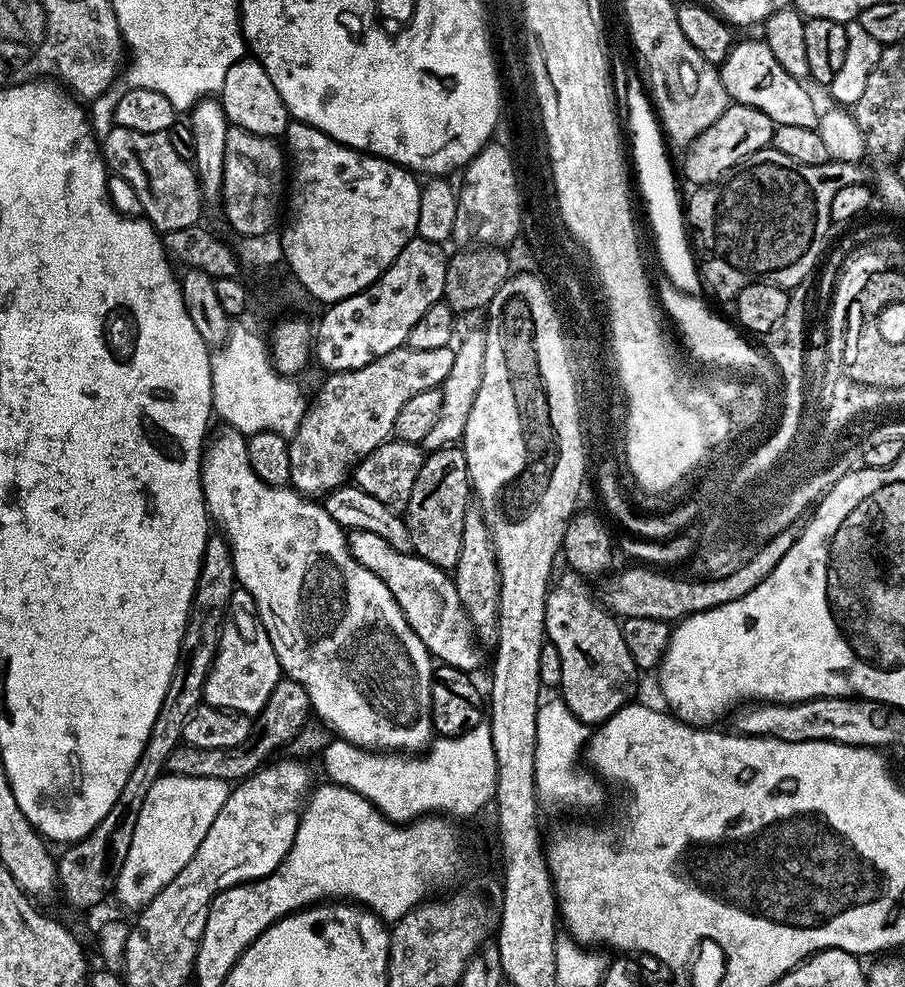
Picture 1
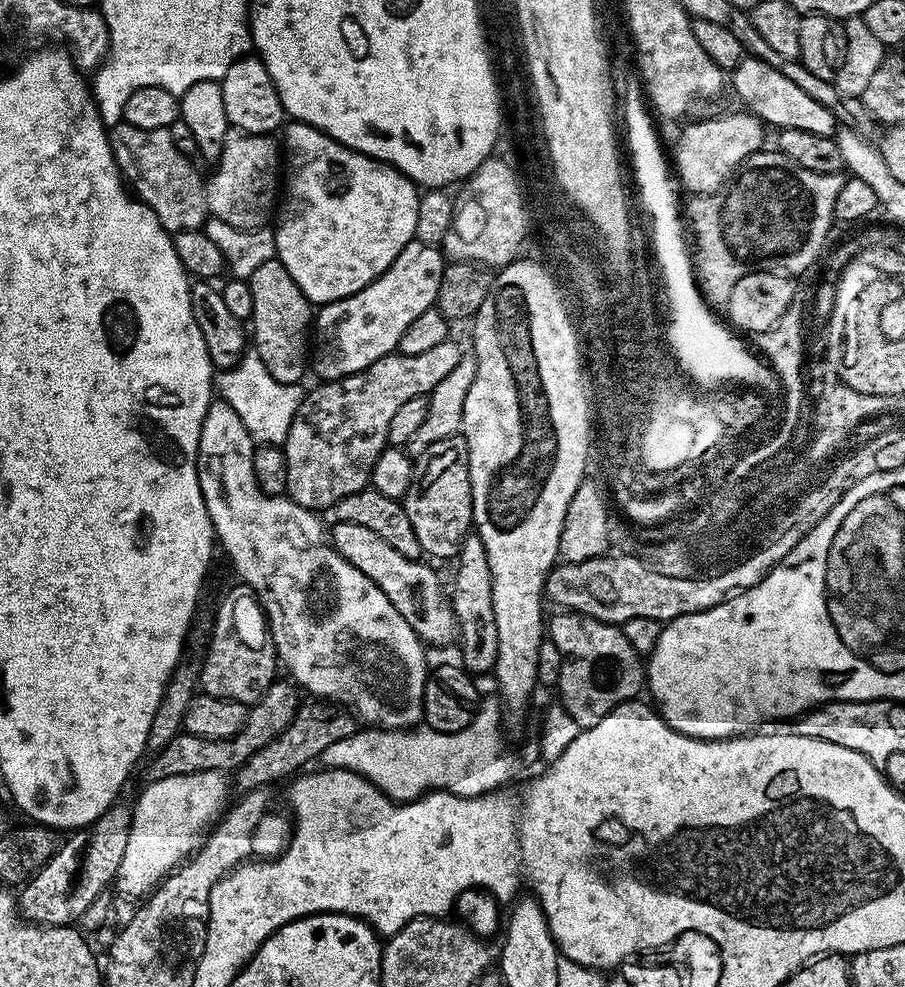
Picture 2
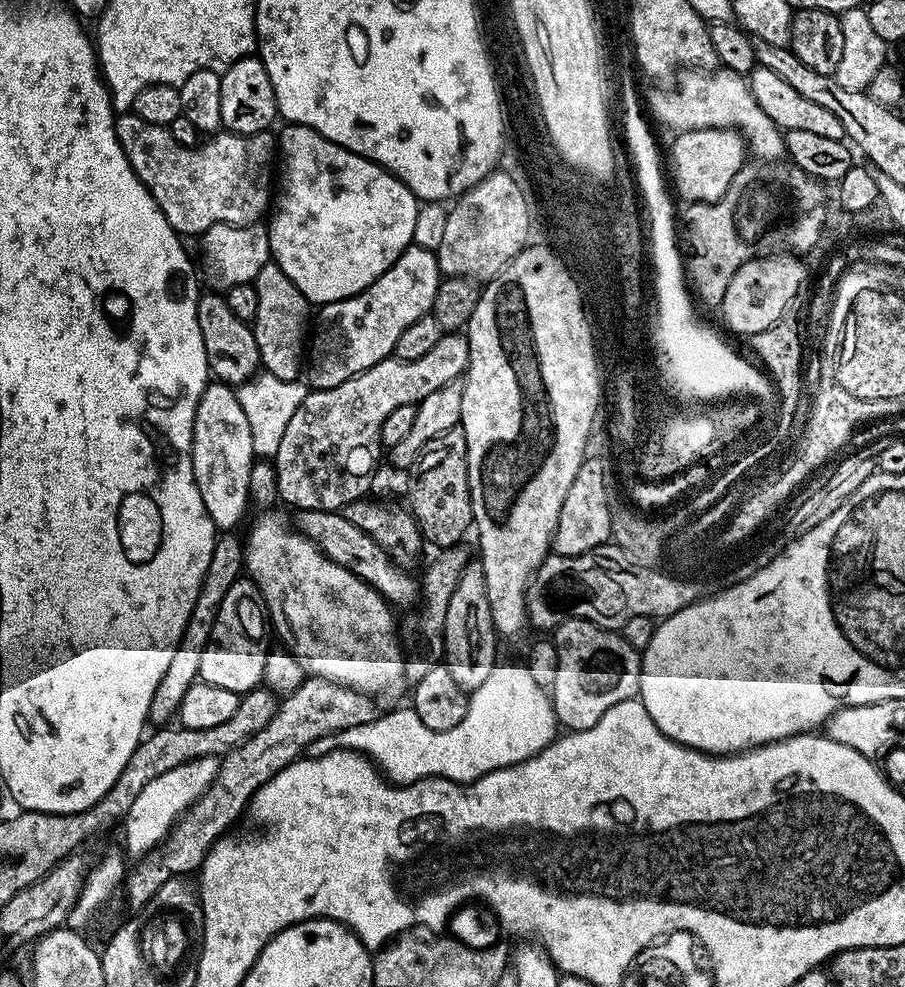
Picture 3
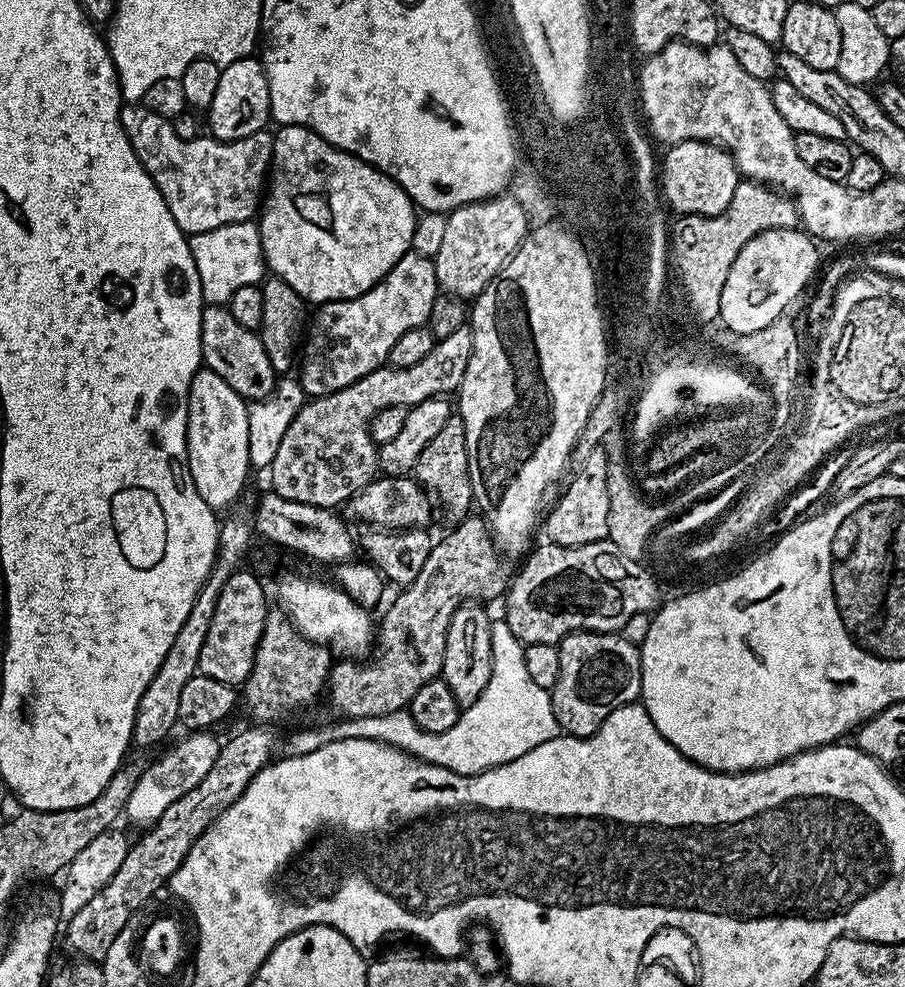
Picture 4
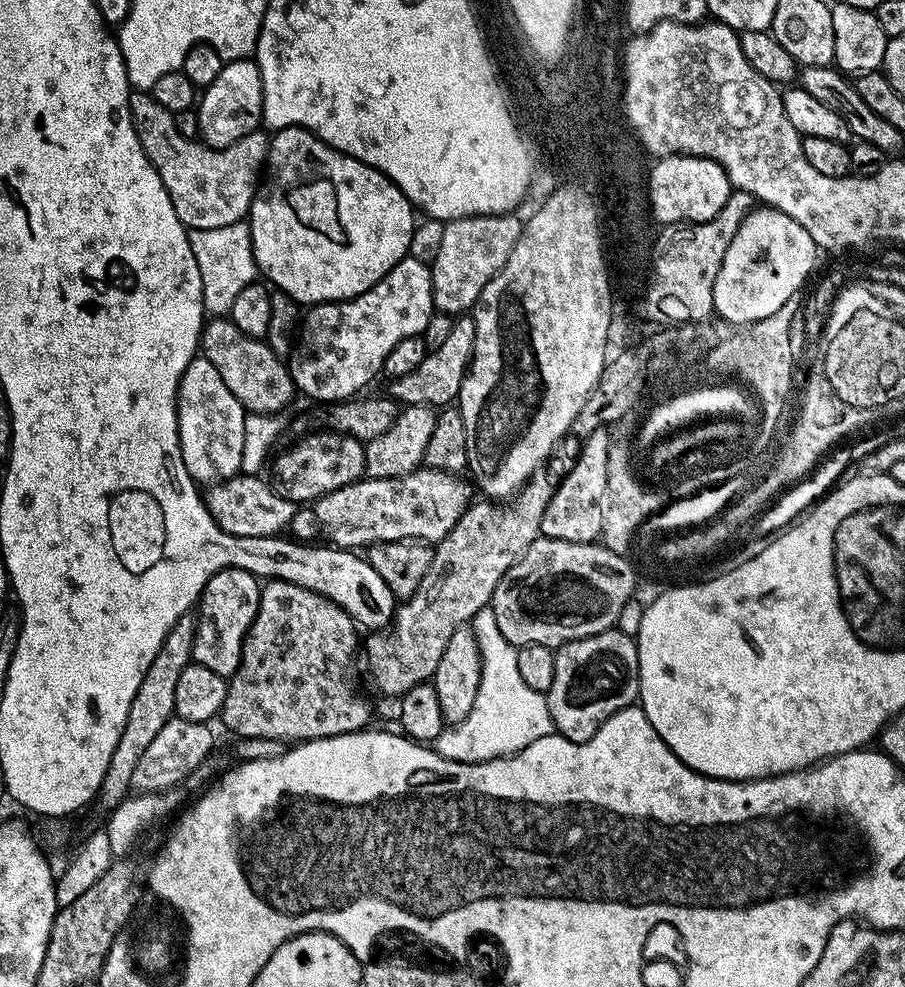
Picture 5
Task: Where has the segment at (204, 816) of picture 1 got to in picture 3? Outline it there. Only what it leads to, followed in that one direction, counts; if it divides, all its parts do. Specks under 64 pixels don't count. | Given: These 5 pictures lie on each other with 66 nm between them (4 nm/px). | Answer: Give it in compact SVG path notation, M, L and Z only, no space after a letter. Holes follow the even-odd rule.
M214 756L194 758L194 762L186 762L182 766L174 766L174 770L166 770L162 778L154 778L138 794L134 806L130 806L128 815L122 821L124 840L128 843L127 855L133 858L147 856L153 848L163 844L168 833L172 831L176 821L183 816L186 809L199 799L211 784L220 769L220 760Z

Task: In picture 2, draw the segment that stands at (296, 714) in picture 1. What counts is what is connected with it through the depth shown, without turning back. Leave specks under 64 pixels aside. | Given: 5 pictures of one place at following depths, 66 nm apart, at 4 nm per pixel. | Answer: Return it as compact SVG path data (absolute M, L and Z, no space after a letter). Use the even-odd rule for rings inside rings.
M283 679L273 680L271 686L260 695L259 700L249 707L244 729L238 734L234 734L232 739L198 738L194 734L181 731L180 735L175 736L170 742L166 742L166 746L153 755L156 757L153 758L152 765L148 768L147 779L149 781L161 780L195 772L235 773L236 769L241 768L262 746L266 746L282 730L288 728L294 714L300 709L302 696L297 685Z

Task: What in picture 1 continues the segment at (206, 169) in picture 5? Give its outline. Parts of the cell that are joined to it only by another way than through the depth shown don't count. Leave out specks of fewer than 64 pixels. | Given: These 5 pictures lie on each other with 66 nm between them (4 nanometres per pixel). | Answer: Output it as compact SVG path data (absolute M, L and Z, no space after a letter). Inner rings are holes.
M114 126L102 137L102 155L107 167L132 187L143 219L150 221L157 232L179 230L201 219L202 197L196 170L189 161L178 158L167 132L143 133ZM235 126L229 127L222 200L228 203L228 220L237 237L266 234L275 229L282 216L282 197L285 192L286 156L281 145L275 139L250 134Z

